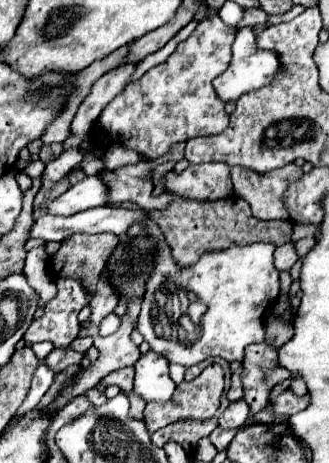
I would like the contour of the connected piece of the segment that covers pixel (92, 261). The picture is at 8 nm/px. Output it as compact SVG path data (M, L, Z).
M80 233L62 241L62 247L52 255L52 265L56 265L56 277L72 277L84 283L90 297L96 293L96 281L104 269L104 263L118 243L114 233Z

